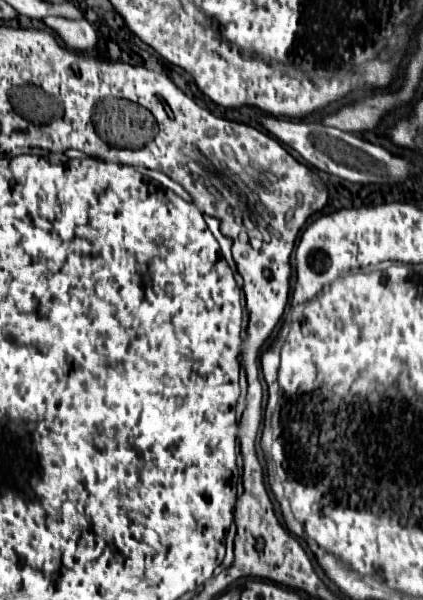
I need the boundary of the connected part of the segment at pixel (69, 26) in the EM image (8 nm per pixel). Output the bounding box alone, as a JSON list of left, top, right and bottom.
[43,16,97,50]

